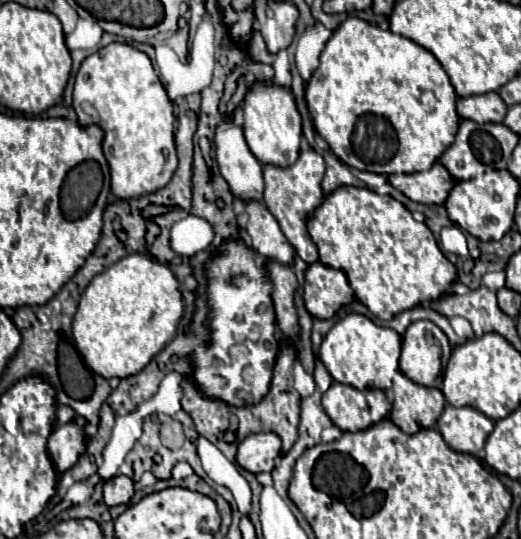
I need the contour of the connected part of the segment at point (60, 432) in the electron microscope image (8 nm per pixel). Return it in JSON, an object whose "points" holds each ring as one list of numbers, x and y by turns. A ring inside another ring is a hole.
{"points":[[76,423,54,427,46,445,46,451,50,451,50,459,54,459,54,469,58,473,68,471,84,453,84,449,84,433,82,427]]}

